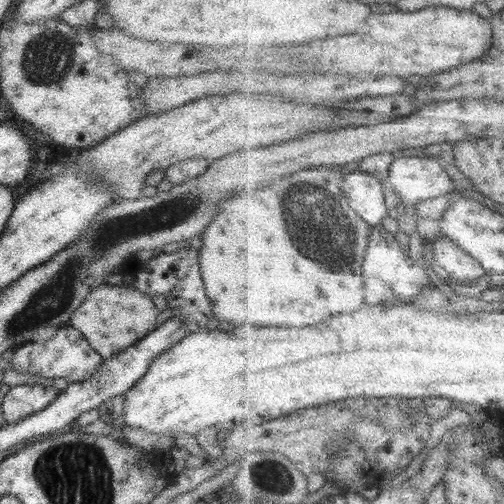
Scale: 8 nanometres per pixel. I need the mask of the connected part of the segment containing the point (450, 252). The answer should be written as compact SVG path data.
M439 237L435 243L436 262L449 272L454 283L469 284L476 278L488 275L482 262L464 252L450 237Z

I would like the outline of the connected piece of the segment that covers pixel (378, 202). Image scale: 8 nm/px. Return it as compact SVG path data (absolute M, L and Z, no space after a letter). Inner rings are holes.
M362 169L345 175L344 190L351 205L373 226L380 226L391 213L380 177Z

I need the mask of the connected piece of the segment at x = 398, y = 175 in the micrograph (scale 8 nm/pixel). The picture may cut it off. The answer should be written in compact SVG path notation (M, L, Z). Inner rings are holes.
M400 157L391 166L389 184L399 193L405 206L446 196L459 190L450 174L430 157Z

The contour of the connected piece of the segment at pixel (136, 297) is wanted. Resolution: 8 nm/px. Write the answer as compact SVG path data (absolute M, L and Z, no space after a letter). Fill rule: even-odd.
M106 282L90 291L84 302L72 313L68 325L80 331L100 356L110 358L152 332L159 312L147 294L132 288L131 285L118 286Z

